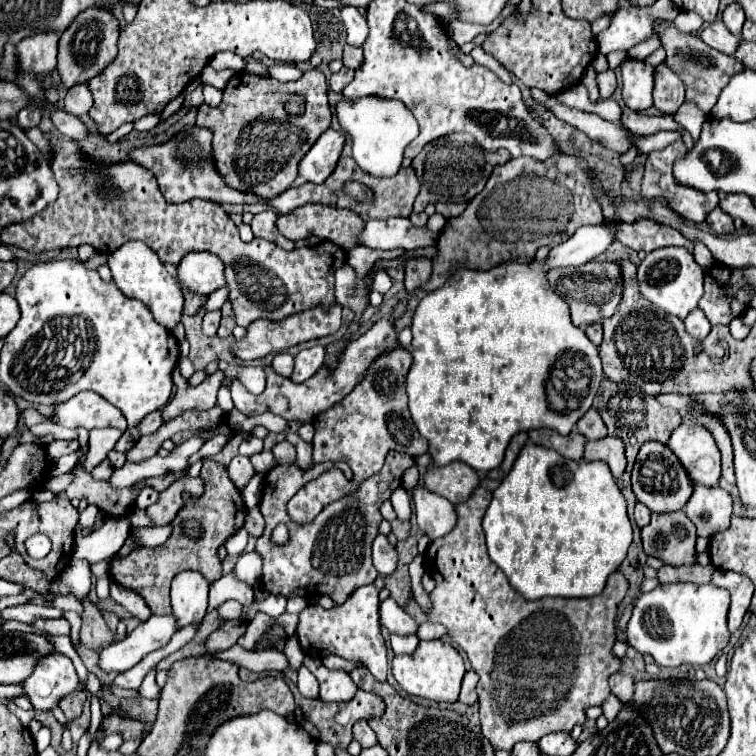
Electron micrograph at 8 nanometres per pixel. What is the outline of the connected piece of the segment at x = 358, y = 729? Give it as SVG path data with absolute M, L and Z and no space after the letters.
M358 721L358 723L354 723L354 727L352 727L352 735L354 735L354 739L356 739L360 745L366 743L366 745L362 745L362 747L372 747L372 745L378 743L378 741L376 741L376 735L372 733L372 729L368 727L366 721Z

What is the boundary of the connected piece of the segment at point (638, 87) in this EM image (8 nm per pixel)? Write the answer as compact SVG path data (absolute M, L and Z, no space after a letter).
M626 59L620 65L620 75L622 75L622 99L626 107L638 113L652 107L654 67L638 59Z

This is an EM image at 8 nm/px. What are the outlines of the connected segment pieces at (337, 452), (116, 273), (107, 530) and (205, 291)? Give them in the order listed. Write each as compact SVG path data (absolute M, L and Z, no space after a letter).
M398 347L390 355L378 357L368 369L364 381L356 385L350 395L316 417L316 433L312 441L314 465L324 461L344 461L354 473L354 487L358 487L358 481L364 481L382 469L388 451L410 453L412 457L428 451L428 441L418 433L408 411L404 383L410 365L412 355L402 347Z
M132 241L128 245L122 245L114 253L108 255L108 267L112 271L112 279L116 287L130 299L142 301L150 311L156 323L166 327L168 331L174 331L174 327L180 323L182 317L182 307L184 307L184 297L180 291L178 281L166 271L162 261L144 245L142 241Z
M118 517L116 521L106 519L102 527L94 529L90 535L74 537L74 559L86 561L90 565L114 557L124 541L128 539L132 527L128 517Z
M208 251L188 253L178 265L178 279L194 293L208 297L226 285L224 263Z

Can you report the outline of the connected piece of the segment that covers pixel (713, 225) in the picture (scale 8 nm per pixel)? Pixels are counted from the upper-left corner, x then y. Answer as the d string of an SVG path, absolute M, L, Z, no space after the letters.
M716 207L708 217L706 217L706 223L710 225L710 229L718 235L732 235L734 233L734 223L732 223L732 217L726 215L720 207Z

